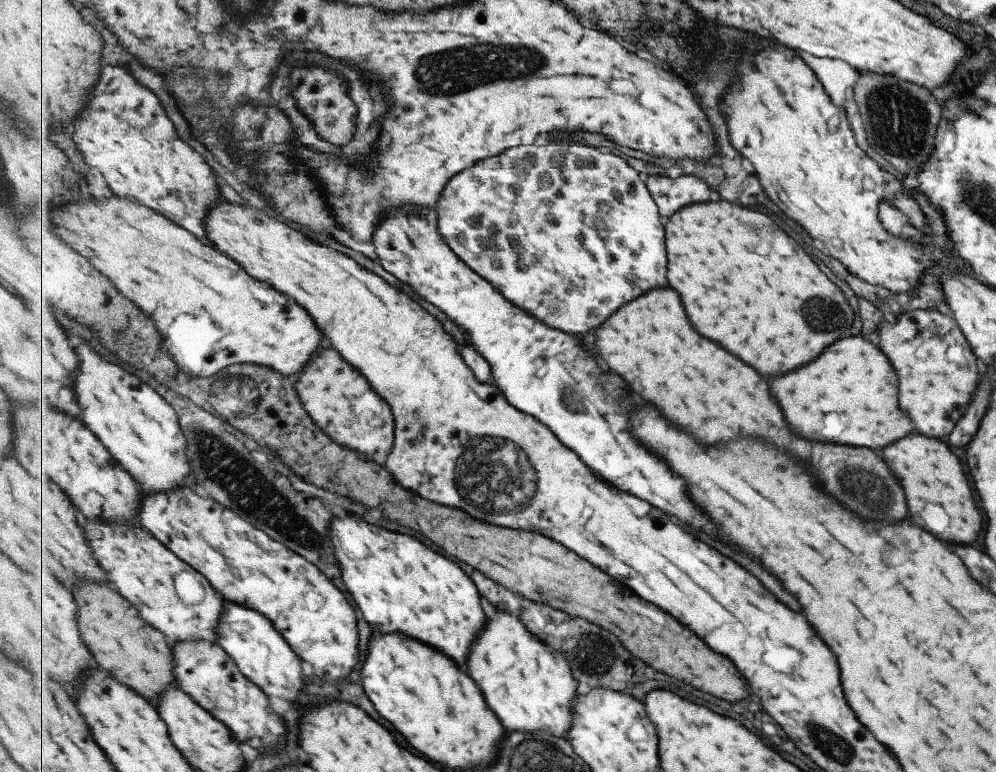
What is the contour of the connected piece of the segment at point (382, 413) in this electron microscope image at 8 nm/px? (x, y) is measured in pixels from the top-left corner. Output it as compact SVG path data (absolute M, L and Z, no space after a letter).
M319 348L315 356L309 360L307 367L303 367L303 373L296 382L299 397L302 398L304 407L313 417L313 420L337 443L345 445L353 450L371 457L379 464L385 464L393 451L395 444L395 415L391 405L375 391L370 380L363 376L352 364L347 364L339 352L329 348Z

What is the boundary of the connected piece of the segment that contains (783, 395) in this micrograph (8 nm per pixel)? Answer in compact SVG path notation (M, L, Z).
M863 338L835 340L811 364L773 378L771 394L800 438L815 442L879 448L911 432L911 422L897 410L895 374L887 358Z

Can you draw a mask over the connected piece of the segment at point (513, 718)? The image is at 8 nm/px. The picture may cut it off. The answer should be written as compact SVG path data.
M496 609L495 618L489 619L485 627L479 632L475 644L471 647L471 660L469 660L469 672L479 680L481 688L485 690L487 702L495 712L499 712L499 720L503 720L503 726L509 730L549 731L554 736L566 738L567 730L573 723L573 702L577 693L577 679L571 670L569 661L557 648L545 643L535 635L523 620L513 616L505 609Z

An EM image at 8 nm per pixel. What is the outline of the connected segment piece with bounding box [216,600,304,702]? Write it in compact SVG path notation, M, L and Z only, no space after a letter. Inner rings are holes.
M225 600L224 612L217 627L217 644L231 655L238 668L268 695L295 702L303 690L301 657L291 648L286 637L275 628L273 622L257 609L251 609L237 601Z

